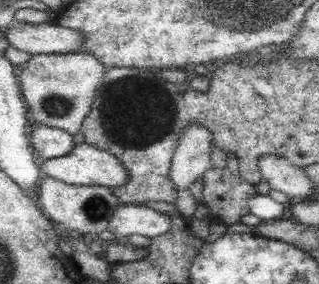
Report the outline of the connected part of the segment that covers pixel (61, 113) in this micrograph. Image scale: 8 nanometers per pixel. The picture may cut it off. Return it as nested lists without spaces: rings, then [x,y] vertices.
[[[86,52],[31,55],[30,61],[16,75],[31,122],[64,130],[72,137],[81,133],[82,122],[90,113],[96,90],[104,79],[106,69],[94,55]]]

